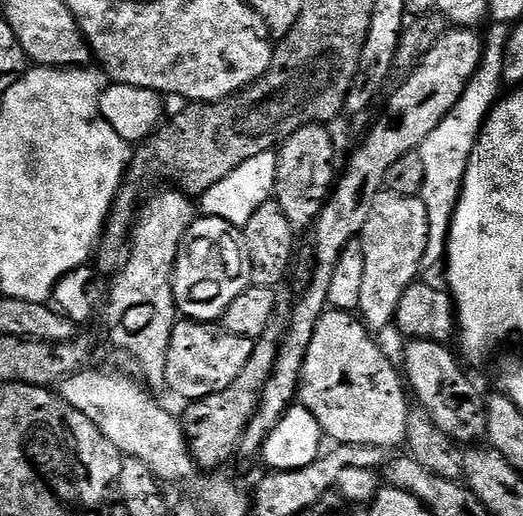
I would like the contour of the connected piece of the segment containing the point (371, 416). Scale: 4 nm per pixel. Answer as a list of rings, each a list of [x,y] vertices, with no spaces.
[[[332,308],[326,309],[325,315],[321,317],[321,319],[319,320],[319,324],[315,324],[315,336],[311,336],[311,348],[307,348],[307,360],[303,364],[303,372],[301,373],[301,384],[299,387],[299,402],[300,405],[303,405],[307,408],[307,412],[311,412],[311,416],[315,416],[315,420],[319,420],[319,428],[321,429],[322,435],[324,435],[326,439],[334,438],[332,440],[334,443],[341,443],[343,445],[374,445],[375,448],[383,448],[389,450],[390,452],[393,452],[396,451],[396,446],[399,446],[399,448],[405,446],[405,437],[407,436],[407,416],[409,415],[411,398],[410,395],[407,393],[407,386],[406,383],[403,381],[402,371],[398,369],[398,367],[397,370],[395,367],[393,367],[392,360],[389,359],[388,356],[385,355],[384,352],[381,351],[375,343],[373,343],[372,337],[374,338],[374,335],[371,333],[369,327],[361,321],[360,317],[358,317],[356,313],[350,312],[348,310],[335,310]]]

